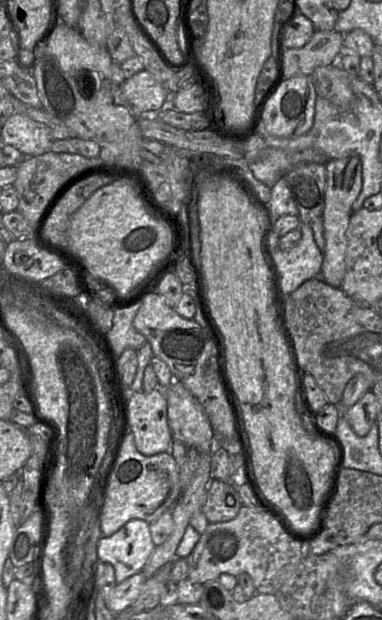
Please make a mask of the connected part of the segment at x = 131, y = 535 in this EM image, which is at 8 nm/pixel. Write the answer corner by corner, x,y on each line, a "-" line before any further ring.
132,519
110,537
101,537
97,544
98,561
114,567
117,584
142,571
155,544
150,523

